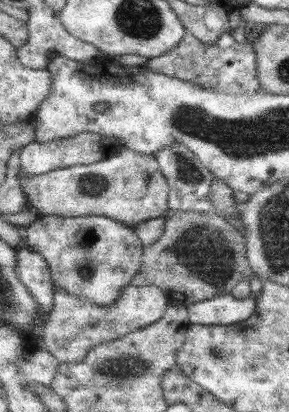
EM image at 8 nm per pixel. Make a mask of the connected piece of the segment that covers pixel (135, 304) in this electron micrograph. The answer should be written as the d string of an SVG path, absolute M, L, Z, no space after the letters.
M128 284L112 305L96 305L83 297L74 297L65 289L55 285L54 309L43 319L41 348L49 351L59 362L79 362L85 353L95 345L100 345L124 334L142 329L161 319L165 314L169 299L156 286Z

